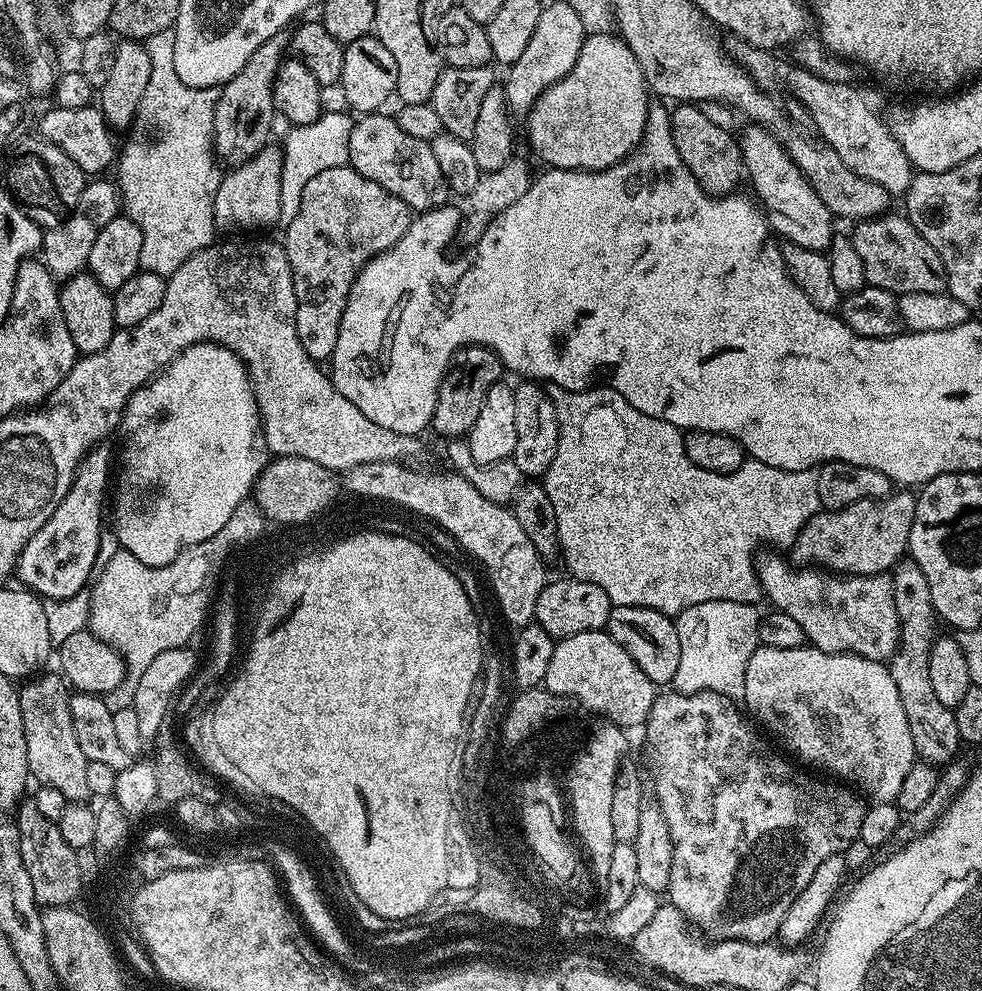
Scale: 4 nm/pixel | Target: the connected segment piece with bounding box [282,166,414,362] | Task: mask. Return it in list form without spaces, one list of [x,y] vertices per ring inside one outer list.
[[[350,166],[322,170],[306,182],[298,214],[286,226],[288,233],[282,243],[294,278],[298,338],[312,360],[331,361],[334,346],[338,346],[342,314],[358,274],[377,254],[390,250],[406,234],[413,219],[406,202],[378,186],[378,182],[362,178]]]

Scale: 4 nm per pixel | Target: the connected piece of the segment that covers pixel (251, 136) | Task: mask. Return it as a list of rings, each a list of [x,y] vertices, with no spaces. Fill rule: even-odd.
[[[287,31],[270,37],[242,66],[242,70],[234,79],[220,88],[220,97],[214,110],[214,130],[212,131],[212,147],[214,155],[221,165],[237,166],[258,155],[269,145],[268,135],[272,132],[272,116],[276,112],[272,87],[281,64],[286,59],[290,48],[290,36]]]

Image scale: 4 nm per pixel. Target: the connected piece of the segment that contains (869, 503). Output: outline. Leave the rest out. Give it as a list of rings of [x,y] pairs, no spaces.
[[[894,490],[889,496],[877,500],[863,500],[854,502],[845,508],[833,512],[821,510],[802,526],[795,540],[790,545],[791,559],[800,566],[819,566],[833,574],[846,576],[879,576],[891,573],[892,569],[905,559],[908,552],[910,526],[914,526],[914,510],[916,496],[908,490]]]

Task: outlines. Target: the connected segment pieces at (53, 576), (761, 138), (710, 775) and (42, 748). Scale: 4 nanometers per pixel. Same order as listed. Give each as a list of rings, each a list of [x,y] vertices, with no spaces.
[[[97,446],[92,449],[91,452],[88,453],[87,456],[84,457],[83,460],[80,461],[80,469],[76,472],[76,477],[74,478],[74,482],[70,486],[70,490],[66,494],[66,498],[59,504],[54,510],[54,514],[44,525],[42,525],[39,530],[34,534],[34,538],[30,538],[30,542],[26,544],[24,549],[22,550],[22,554],[20,555],[20,559],[16,561],[16,566],[14,569],[15,579],[20,579],[19,582],[25,589],[28,589],[29,592],[35,593],[36,596],[43,598],[45,601],[68,601],[73,597],[79,595],[80,592],[85,591],[89,587],[90,581],[93,579],[94,573],[97,571],[96,567],[96,559],[98,558],[98,548],[99,548],[99,540],[100,535],[102,533],[102,529],[105,527],[104,524],[104,491],[109,491],[110,488],[110,473],[114,468],[114,456],[107,452],[104,449],[104,446]]]
[[[748,126],[744,137],[742,135],[739,137],[738,143],[740,157],[744,160],[747,183],[748,180],[752,183],[751,191],[762,205],[771,231],[781,241],[802,246],[806,250],[827,253],[832,247],[834,235],[832,212],[826,206],[826,202],[822,202],[822,198],[814,194],[814,186],[810,186],[802,170],[798,170],[798,166],[792,161],[783,144],[767,128],[759,126]]]
[[[664,690],[657,695],[648,719],[642,725],[644,740],[648,743],[648,752],[652,755],[650,788],[651,791],[652,788],[656,791],[654,803],[660,808],[666,820],[666,826],[669,827],[669,836],[675,844],[673,864],[670,866],[669,884],[666,891],[667,899],[683,914],[689,925],[699,930],[705,937],[712,940],[745,940],[755,944],[767,944],[779,933],[782,918],[786,918],[786,910],[790,910],[794,898],[802,894],[806,882],[810,882],[810,877],[814,875],[814,870],[818,870],[818,866],[822,866],[826,858],[847,853],[847,848],[852,843],[855,845],[859,841],[866,804],[851,787],[840,782],[827,784],[824,780],[815,780],[814,777],[799,772],[795,768],[797,767],[795,763],[787,764],[774,749],[768,748],[767,742],[752,729],[753,721],[739,707],[736,709],[732,704],[735,703],[729,697],[717,692]]]
[[[41,673],[29,679],[24,688],[19,689],[19,706],[22,707],[22,722],[25,727],[26,750],[29,775],[39,784],[44,784],[60,790],[69,803],[85,803],[91,799],[87,785],[87,769],[89,759],[80,746],[74,733],[73,716],[70,714],[70,688],[67,681],[59,674]]]

